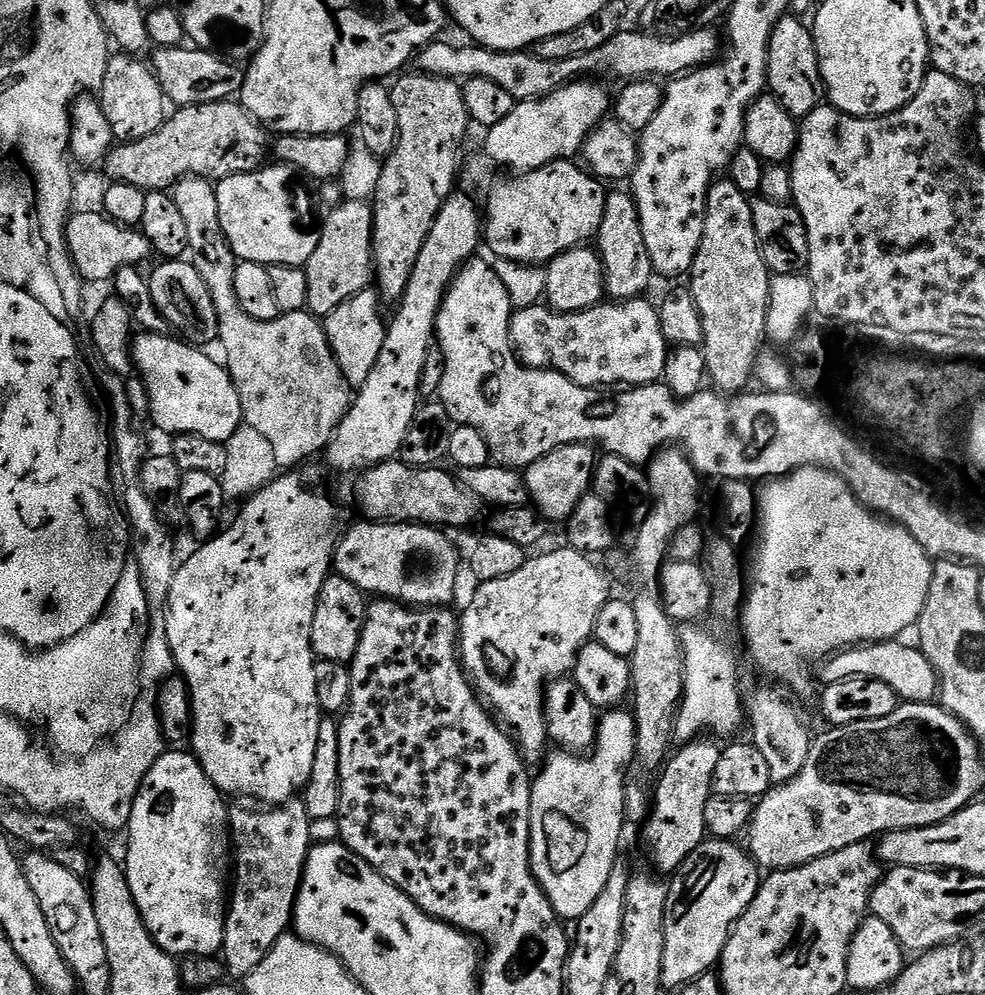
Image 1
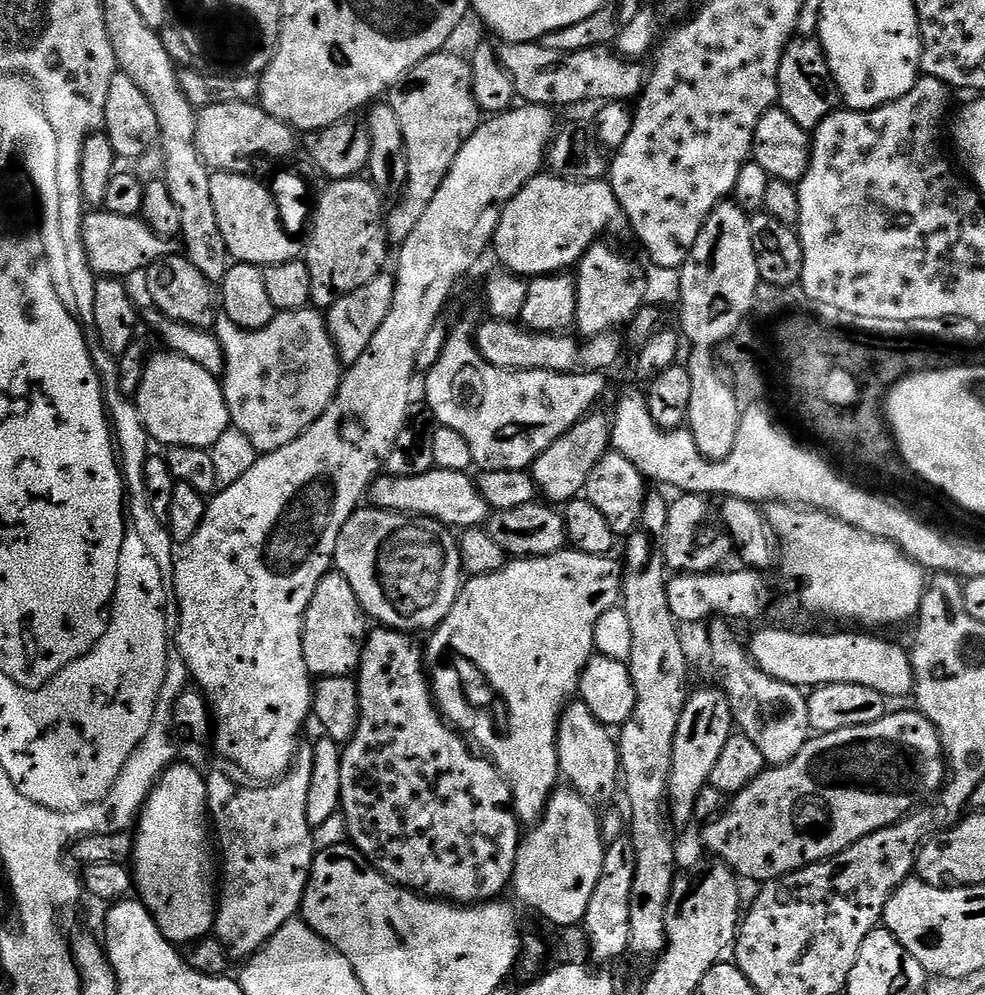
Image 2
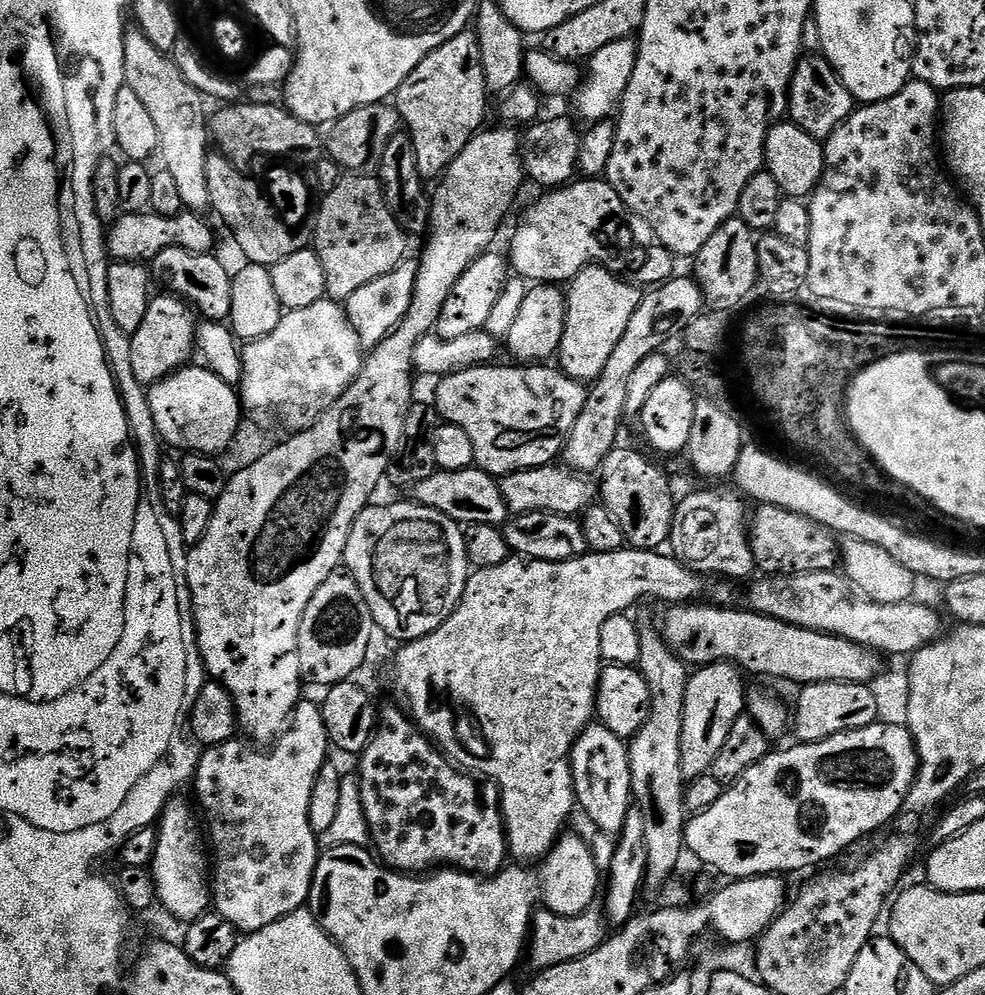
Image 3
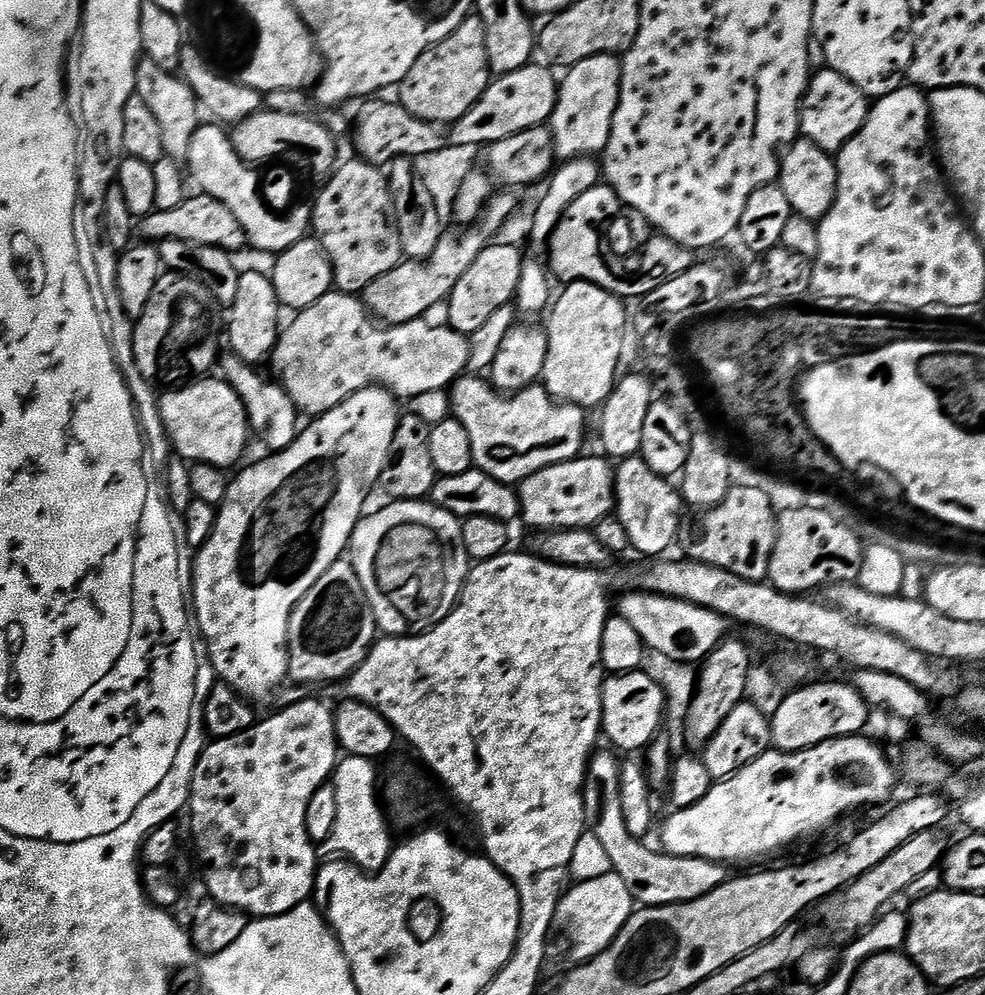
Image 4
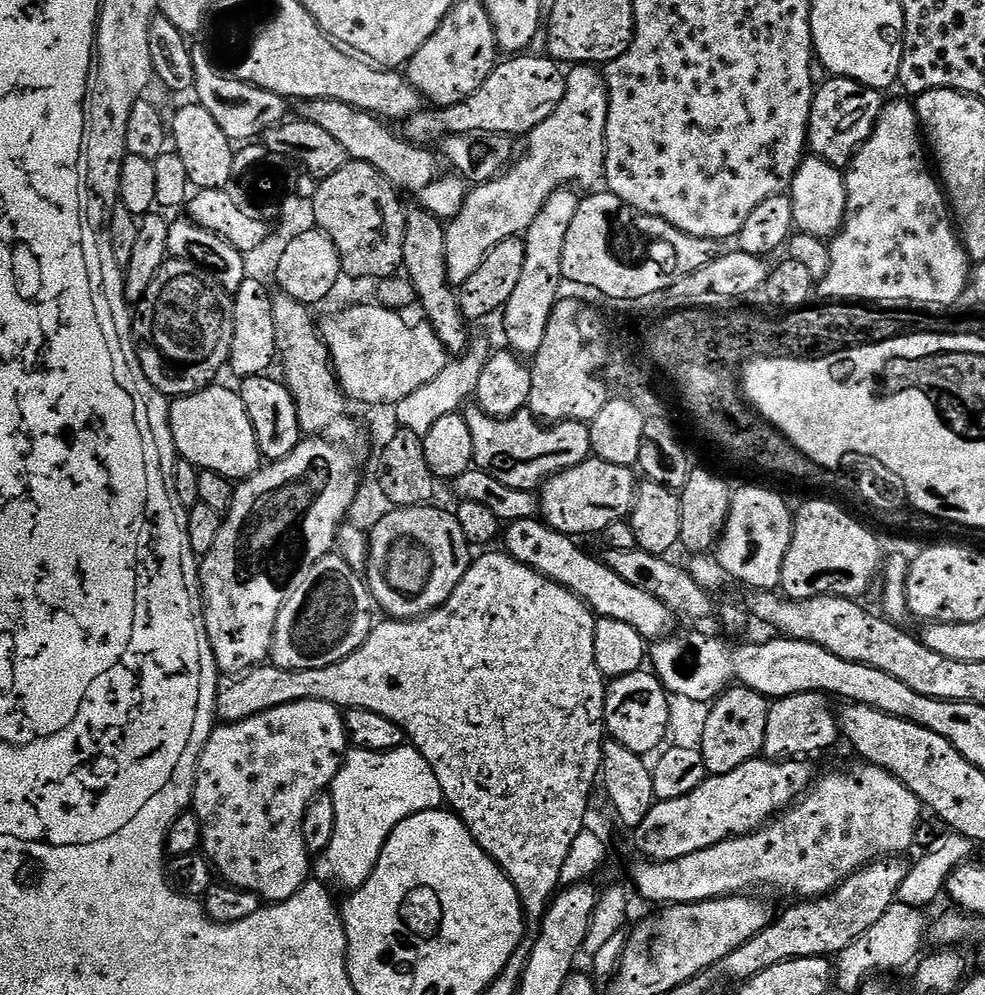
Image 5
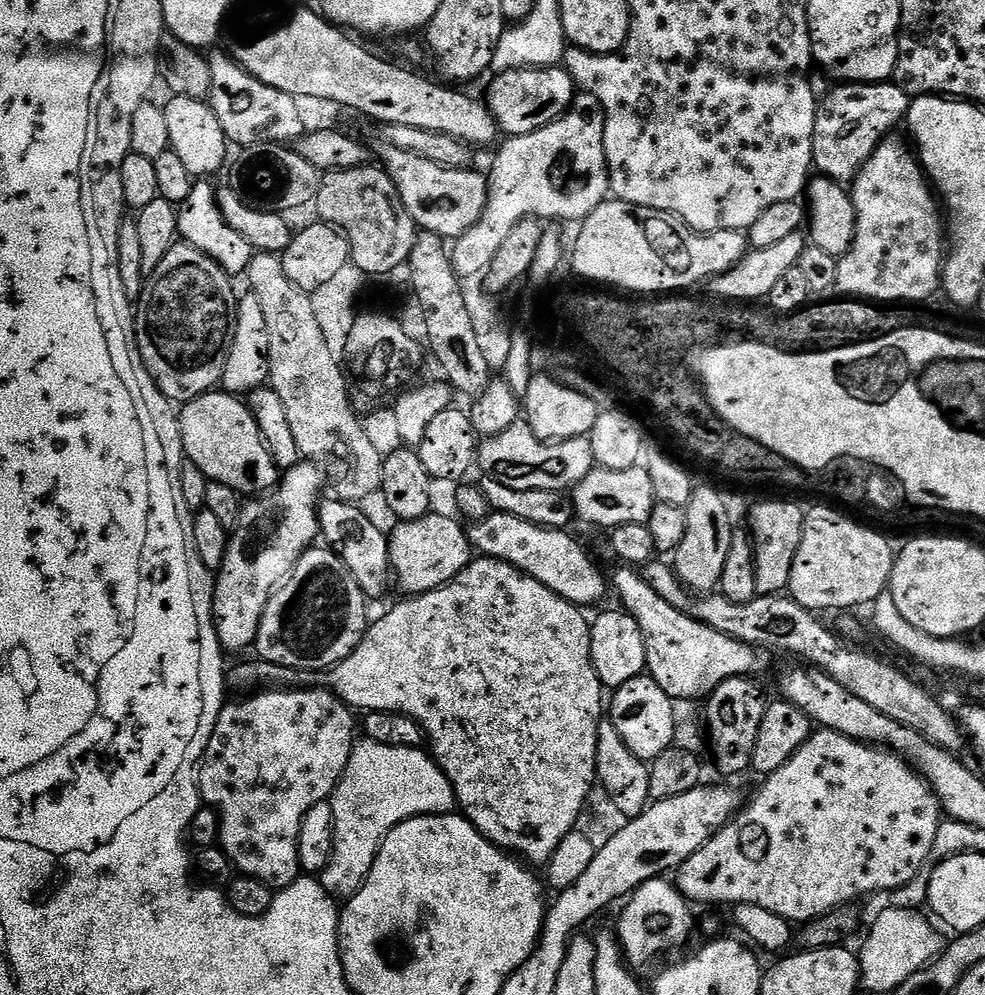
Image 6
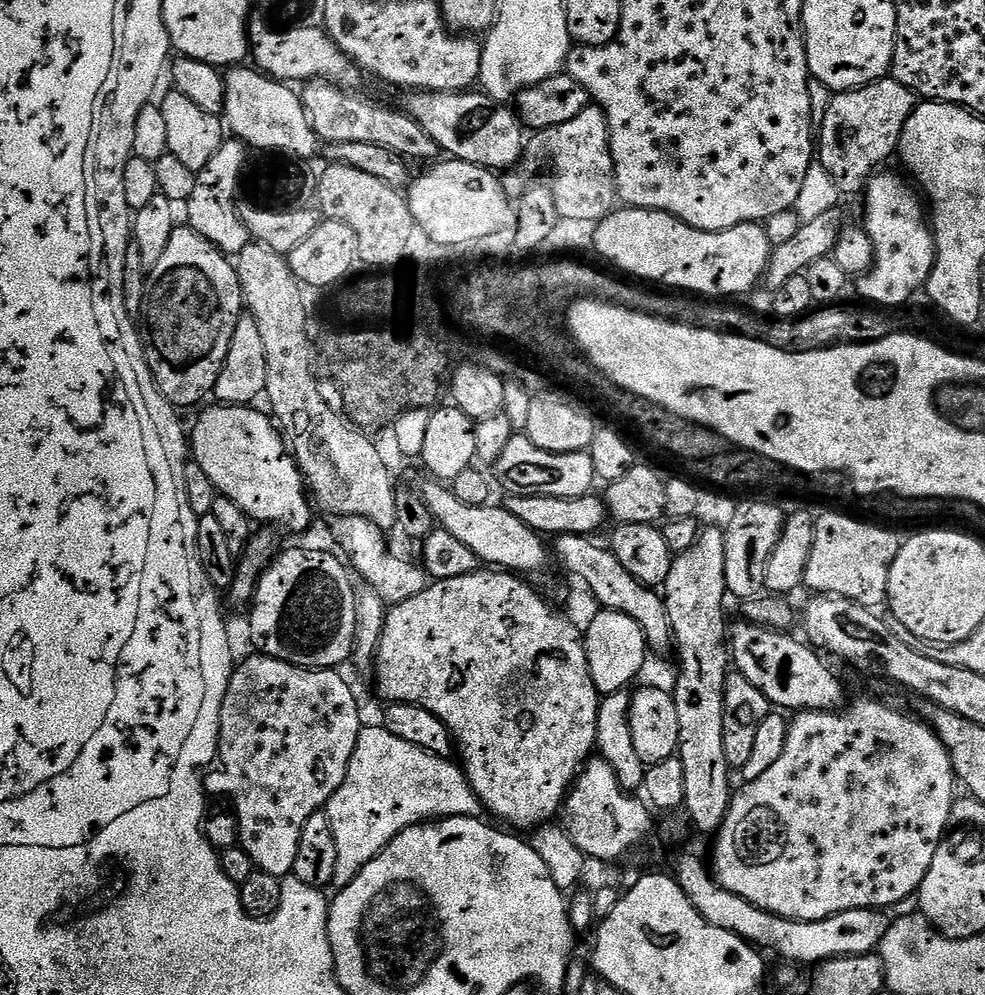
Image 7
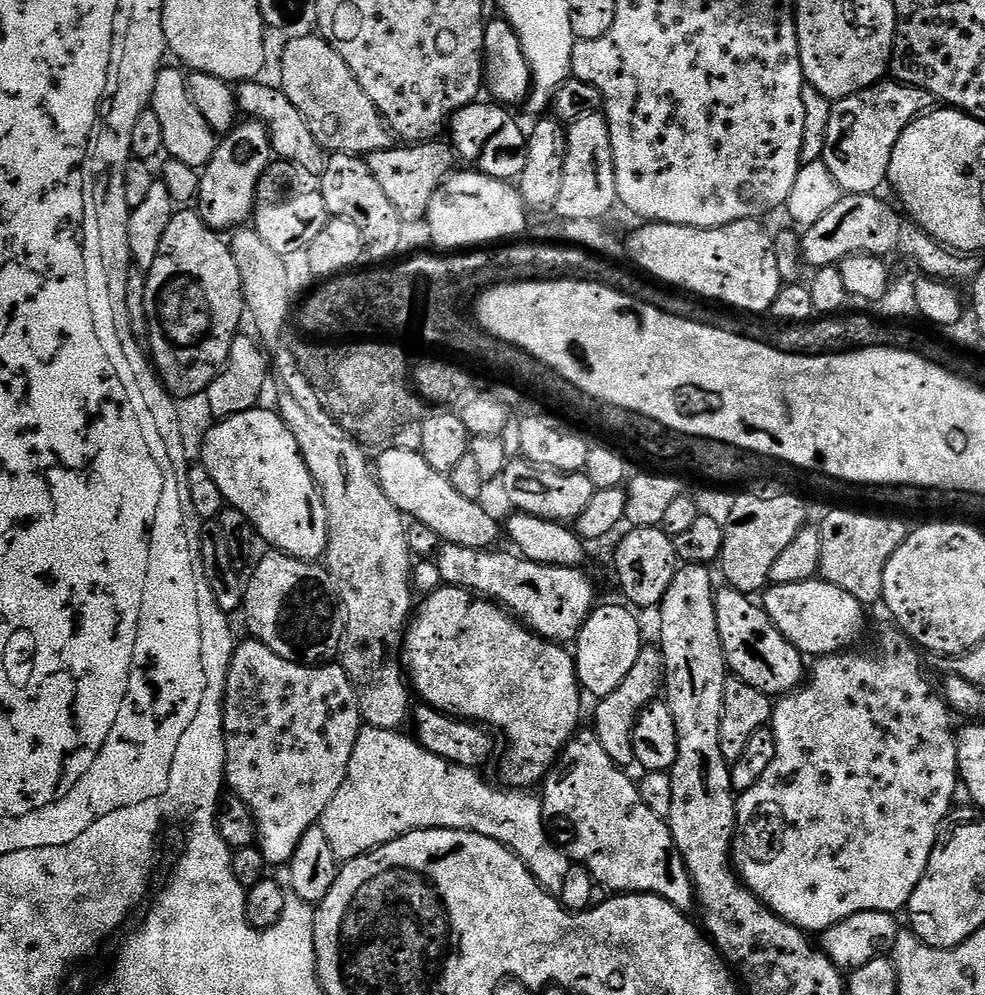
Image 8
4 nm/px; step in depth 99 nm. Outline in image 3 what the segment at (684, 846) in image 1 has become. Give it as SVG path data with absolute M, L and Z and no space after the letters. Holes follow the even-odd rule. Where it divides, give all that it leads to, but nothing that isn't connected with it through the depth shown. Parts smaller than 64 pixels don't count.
M731 662L706 664L697 667L688 677L686 702L682 710L682 774L685 781L711 773L714 758L730 734L730 726L739 716L745 715L746 696L740 681L741 669Z

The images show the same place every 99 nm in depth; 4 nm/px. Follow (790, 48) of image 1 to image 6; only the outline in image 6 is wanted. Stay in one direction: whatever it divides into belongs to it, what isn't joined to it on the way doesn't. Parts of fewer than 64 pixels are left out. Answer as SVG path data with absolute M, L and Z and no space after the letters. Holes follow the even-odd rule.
M844 82L833 87L816 105L812 162L821 177L835 180L837 184L851 185L862 166L874 154L874 150L889 135L891 128L901 127L907 117L910 97L894 82Z

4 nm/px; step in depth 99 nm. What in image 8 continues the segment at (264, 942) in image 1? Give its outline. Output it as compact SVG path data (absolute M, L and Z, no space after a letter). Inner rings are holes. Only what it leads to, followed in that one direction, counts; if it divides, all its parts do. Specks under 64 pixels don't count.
M248 638L245 644L240 642L235 645L235 652L229 663L228 677L225 682L222 707L224 710L224 779L227 787L230 789L231 795L242 798L242 802L246 802L246 806L250 806L250 814L254 814L256 823L256 844L262 850L265 861L269 865L287 865L291 861L294 850L298 850L298 842L302 842L302 834L306 834L308 828L317 827L330 798L334 798L334 794L338 794L338 786L342 786L342 782L346 778L346 770L350 766L350 758L354 754L354 742L362 727L356 692L352 689L352 684L348 681L348 676L339 663L324 662L319 666L313 666L308 662L287 660L274 654L274 650L270 650L262 641Z

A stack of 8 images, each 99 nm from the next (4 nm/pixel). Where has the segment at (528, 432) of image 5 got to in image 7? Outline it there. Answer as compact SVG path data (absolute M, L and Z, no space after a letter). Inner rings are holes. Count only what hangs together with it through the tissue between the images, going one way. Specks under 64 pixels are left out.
M514 434L510 442L506 442L506 448L496 459L494 471L495 483L500 483L505 493L514 496L578 498L589 495L593 491L592 483L598 480L591 451L554 454L550 450L538 450L527 434Z

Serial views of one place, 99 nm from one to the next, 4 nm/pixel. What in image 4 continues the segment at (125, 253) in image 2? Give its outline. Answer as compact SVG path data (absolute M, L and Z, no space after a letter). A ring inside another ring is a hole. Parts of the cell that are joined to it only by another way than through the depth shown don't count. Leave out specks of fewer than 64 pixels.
M203 194L189 195L182 202L182 206L174 206L174 210L162 210L161 212L152 212L143 217L138 224L140 232L145 241L159 242L162 240L181 240L191 244L201 244L202 246L214 246L229 254L237 254L243 248L249 247L246 234L239 224L238 218L234 218L234 213L218 198L210 198Z

